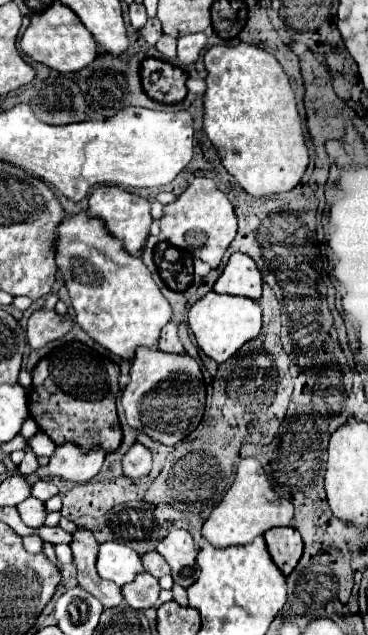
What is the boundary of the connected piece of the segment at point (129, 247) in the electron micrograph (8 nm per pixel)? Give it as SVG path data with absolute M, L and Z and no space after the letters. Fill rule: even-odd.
M99 186L89 196L87 214L91 218L101 218L105 228L109 230L109 234L123 242L123 250L127 254L131 254L131 256L141 256L143 254L143 246L147 242L149 228L151 228L151 222L153 222L153 218L151 218L151 202L147 198L125 192L125 190L117 188L117 186Z

